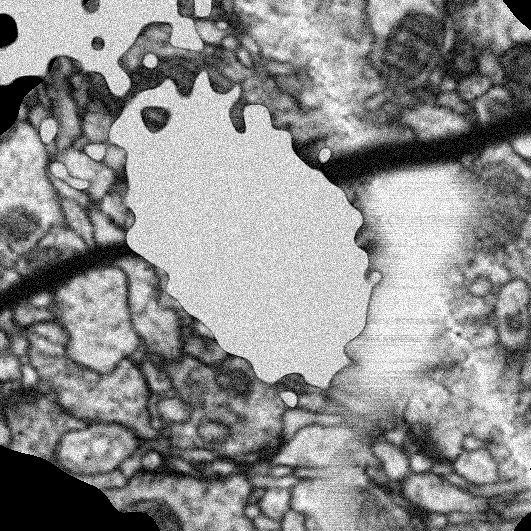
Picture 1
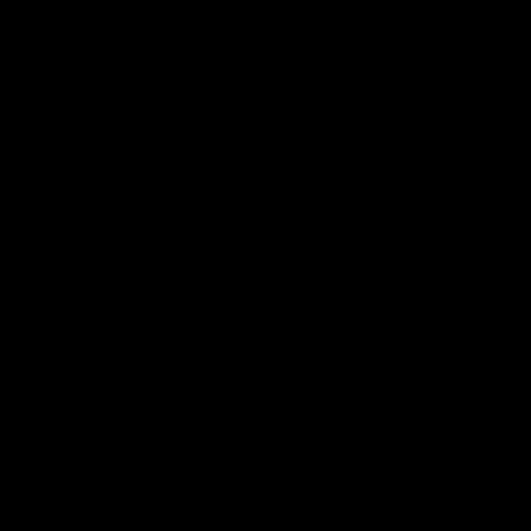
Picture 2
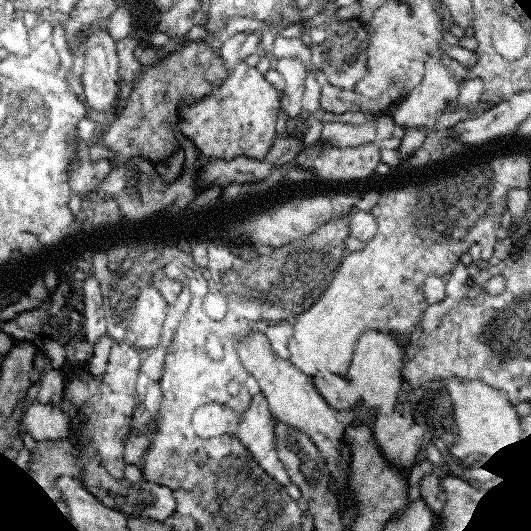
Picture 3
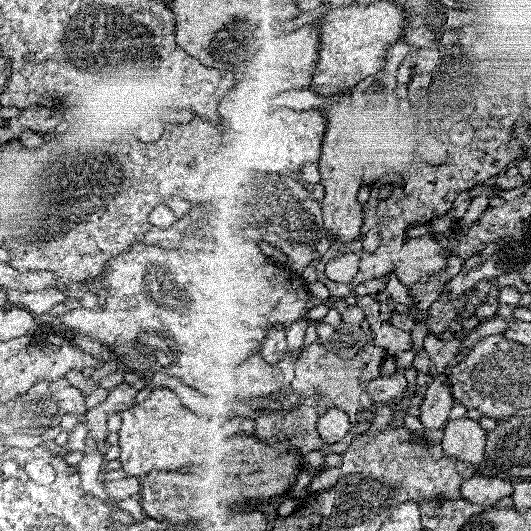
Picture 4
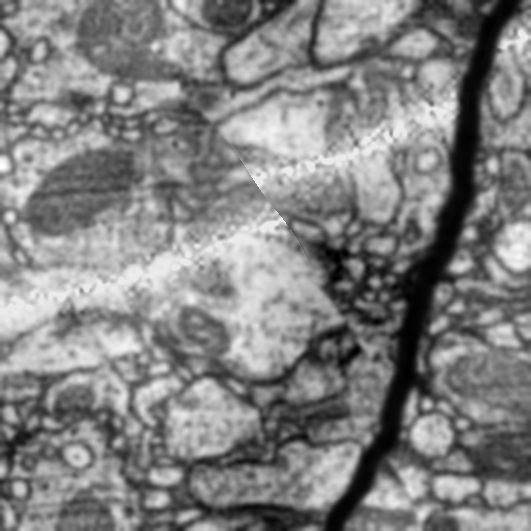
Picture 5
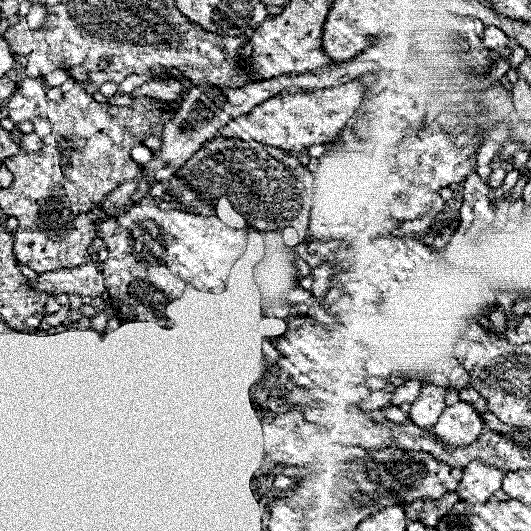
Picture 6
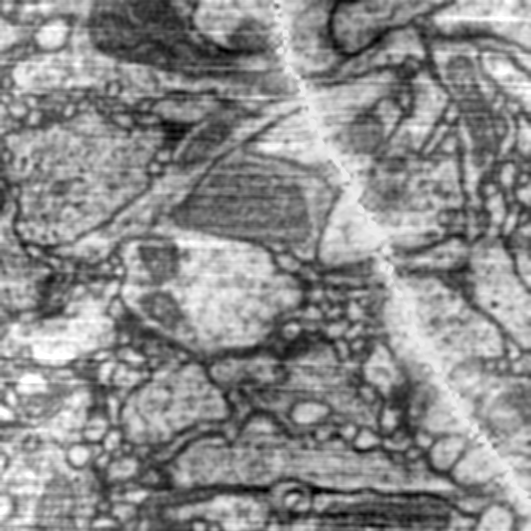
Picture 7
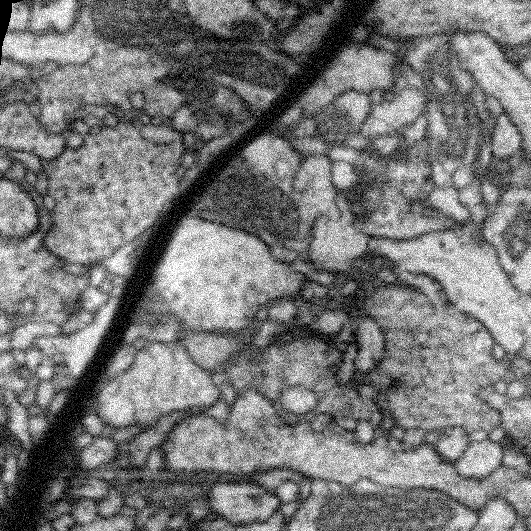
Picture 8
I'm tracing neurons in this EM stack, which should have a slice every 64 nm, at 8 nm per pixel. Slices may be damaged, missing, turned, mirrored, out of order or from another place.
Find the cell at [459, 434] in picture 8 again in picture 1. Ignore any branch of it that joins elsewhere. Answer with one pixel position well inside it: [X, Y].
[275, 504]

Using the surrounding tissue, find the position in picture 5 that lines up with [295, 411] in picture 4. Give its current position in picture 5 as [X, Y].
[348, 421]

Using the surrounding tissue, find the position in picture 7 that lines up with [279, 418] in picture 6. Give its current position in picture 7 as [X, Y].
[294, 438]

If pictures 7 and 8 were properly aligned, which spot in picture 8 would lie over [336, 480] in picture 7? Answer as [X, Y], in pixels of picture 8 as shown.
[334, 473]

